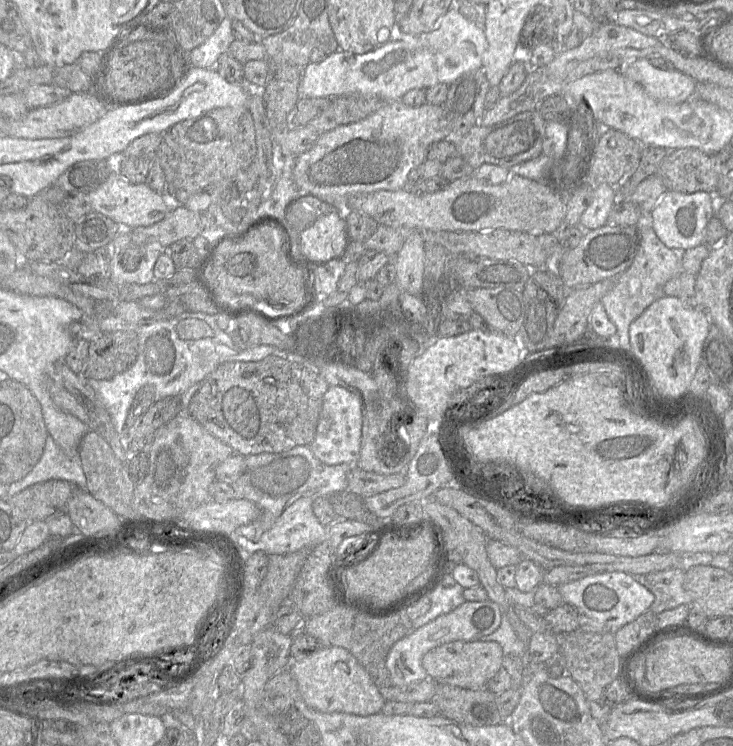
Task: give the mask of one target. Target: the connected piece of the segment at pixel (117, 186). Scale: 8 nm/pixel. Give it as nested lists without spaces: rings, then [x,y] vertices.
[[[114,171],[97,189],[88,193],[88,197],[93,211],[107,216],[127,229],[151,226],[163,220],[171,210],[171,202],[165,194],[155,192],[145,183],[132,184],[117,171]]]

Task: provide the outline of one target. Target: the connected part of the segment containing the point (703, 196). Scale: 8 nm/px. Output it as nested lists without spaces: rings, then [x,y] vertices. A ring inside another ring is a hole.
[[[667,191],[646,216],[659,239],[668,248],[683,252],[704,243],[705,230],[710,219],[716,215],[716,207],[716,194],[705,191],[694,193]]]

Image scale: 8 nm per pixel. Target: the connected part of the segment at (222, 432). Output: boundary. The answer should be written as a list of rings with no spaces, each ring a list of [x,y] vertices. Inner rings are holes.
[[[291,351],[290,353],[275,353],[257,362],[227,362],[218,366],[201,381],[201,389],[189,404],[189,415],[213,436],[230,446],[235,454],[247,457],[261,453],[280,453],[299,445],[309,446],[312,443],[318,426],[323,397],[329,386],[326,380],[319,374],[317,366],[312,361],[309,361],[301,354]]]

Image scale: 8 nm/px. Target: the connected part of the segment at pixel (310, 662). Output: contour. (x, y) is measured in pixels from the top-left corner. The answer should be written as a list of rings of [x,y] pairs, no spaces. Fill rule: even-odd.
[[[323,647],[303,660],[291,661],[288,670],[297,682],[299,698],[320,712],[367,716],[381,712],[386,701],[365,668],[343,647]]]

